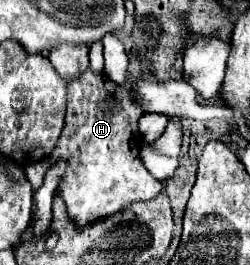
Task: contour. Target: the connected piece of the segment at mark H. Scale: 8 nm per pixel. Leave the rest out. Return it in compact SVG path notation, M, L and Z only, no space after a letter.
M130 58L126 84L114 84L104 74L94 74L88 70L80 80L68 82L68 110L66 126L58 138L52 152L50 164L58 158L68 160L68 170L58 186L68 214L80 224L90 224L96 218L110 216L120 208L136 200L150 200L160 190L162 184L152 178L140 160L142 136L138 132L138 118L142 114L140 106L128 94L128 84L142 78L144 64L138 58Z

